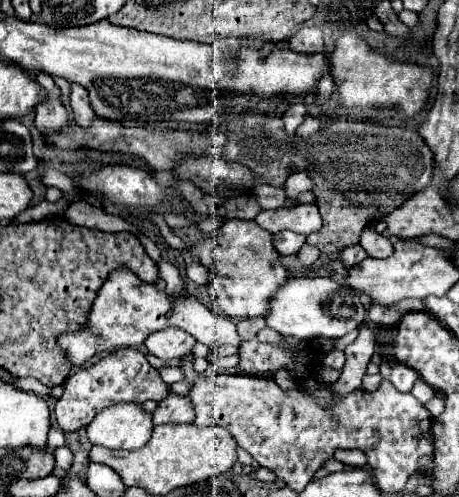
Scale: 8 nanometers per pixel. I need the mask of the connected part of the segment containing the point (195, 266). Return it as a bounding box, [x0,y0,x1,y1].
[187,261,209,285]

